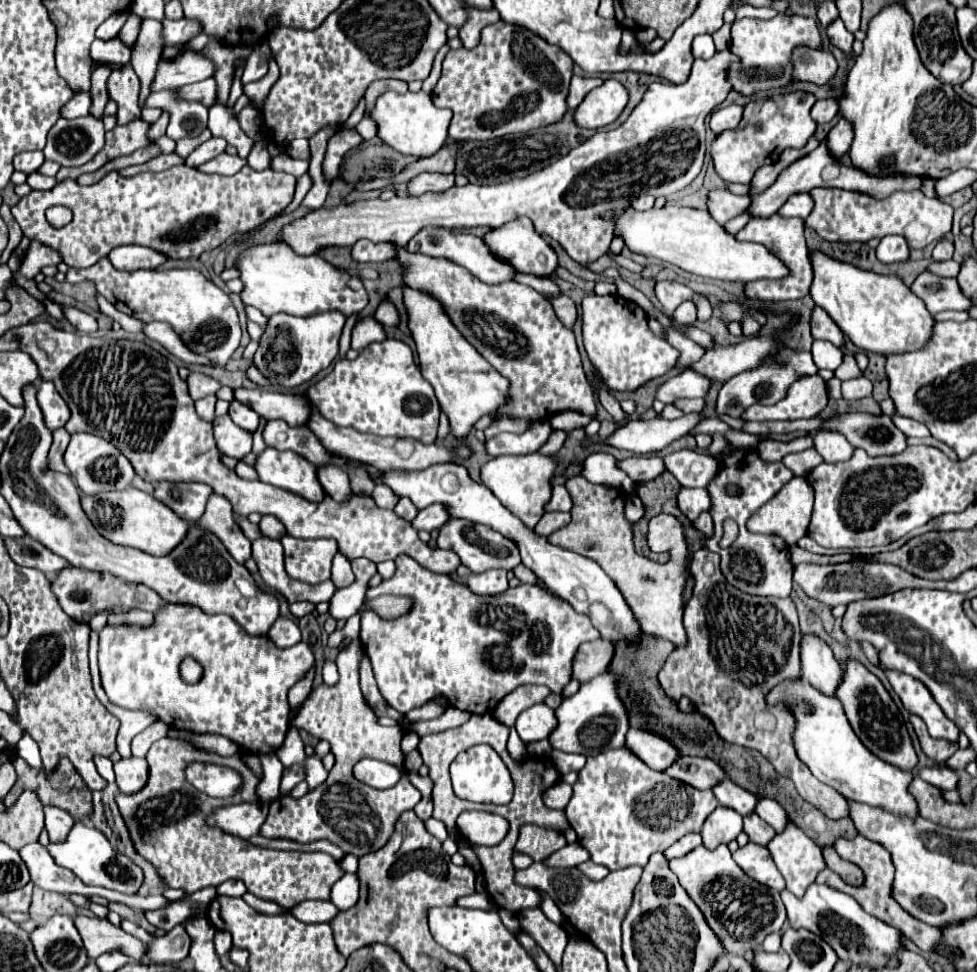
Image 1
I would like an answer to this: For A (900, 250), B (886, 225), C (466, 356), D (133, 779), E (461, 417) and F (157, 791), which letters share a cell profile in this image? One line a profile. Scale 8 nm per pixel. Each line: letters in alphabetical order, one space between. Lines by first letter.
A
B
C E
D
F

